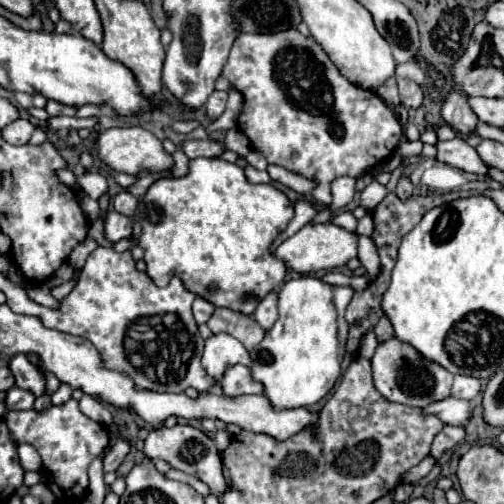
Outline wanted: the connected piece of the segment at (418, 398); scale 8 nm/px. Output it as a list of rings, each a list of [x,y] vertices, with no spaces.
[[[399,339],[379,343],[371,359],[371,365],[373,365],[373,383],[379,389],[379,393],[389,401],[397,401],[411,407],[423,407],[451,397],[453,375],[441,365],[423,359],[415,349],[411,349],[411,345],[403,345]]]

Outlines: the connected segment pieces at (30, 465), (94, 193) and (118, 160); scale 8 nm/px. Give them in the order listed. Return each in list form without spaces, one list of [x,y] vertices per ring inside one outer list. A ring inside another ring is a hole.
[[[17,445],[19,451],[19,459],[21,459],[21,467],[25,471],[41,471],[41,457],[39,453],[31,447],[31,445]]]
[[[91,171],[79,175],[79,177],[77,177],[77,185],[79,185],[89,197],[93,197],[93,199],[99,199],[99,197],[107,191],[107,181],[105,181],[105,177],[99,175],[99,173],[91,173]]]
[[[113,127],[99,131],[97,139],[93,141],[93,147],[97,149],[97,157],[109,165],[115,171],[137,175],[141,171],[165,171],[171,169],[173,159],[169,153],[163,151],[161,141],[143,127]]]

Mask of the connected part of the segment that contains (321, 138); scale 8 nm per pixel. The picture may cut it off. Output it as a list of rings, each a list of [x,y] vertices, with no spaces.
[[[295,27],[277,33],[241,33],[231,47],[229,59],[223,67],[223,77],[227,77],[231,87],[243,95],[243,111],[239,113],[237,123],[249,137],[251,147],[263,153],[269,163],[321,183],[321,195],[313,197],[323,207],[331,205],[329,185],[335,177],[359,177],[369,167],[381,165],[395,151],[403,135],[395,113],[383,103],[383,99],[373,91],[347,81],[325,49],[311,35],[305,37]]]

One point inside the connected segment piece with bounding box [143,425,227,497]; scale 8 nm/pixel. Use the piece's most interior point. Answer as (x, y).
(185, 448)

